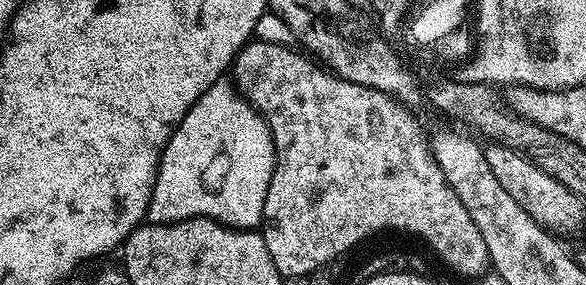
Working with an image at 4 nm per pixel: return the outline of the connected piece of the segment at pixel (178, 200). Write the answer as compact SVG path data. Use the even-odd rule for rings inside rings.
M231 80L215 81L197 99L194 107L186 111L182 123L170 135L160 166L156 169L156 182L148 204L147 220L154 225L170 225L192 217L208 217L230 229L255 230L264 219L266 191L276 166L276 144L264 117L241 95Z

